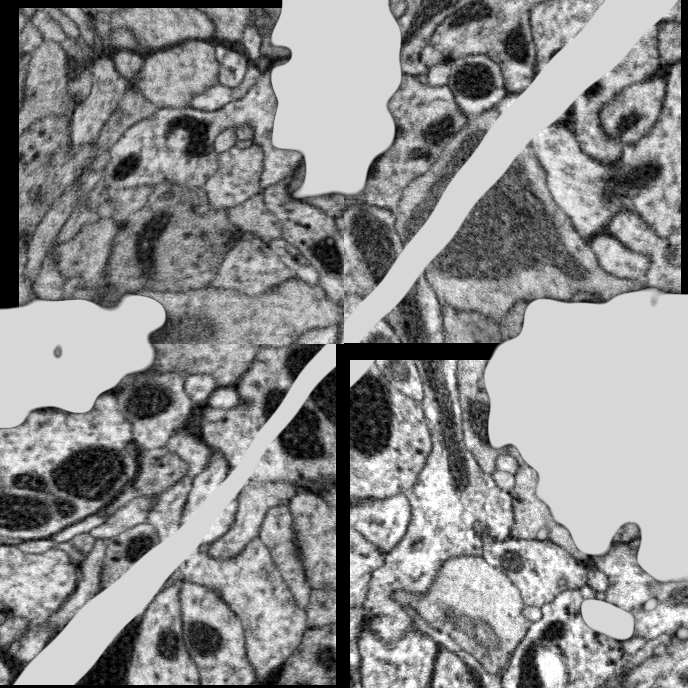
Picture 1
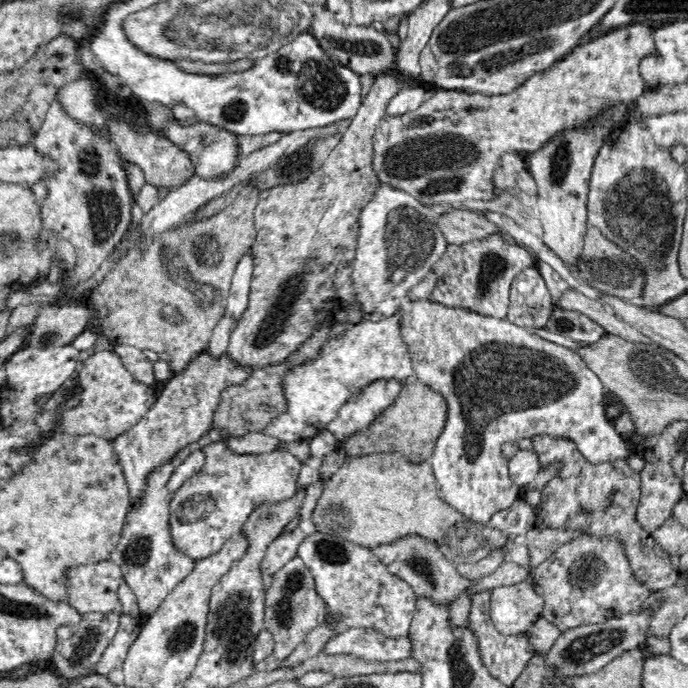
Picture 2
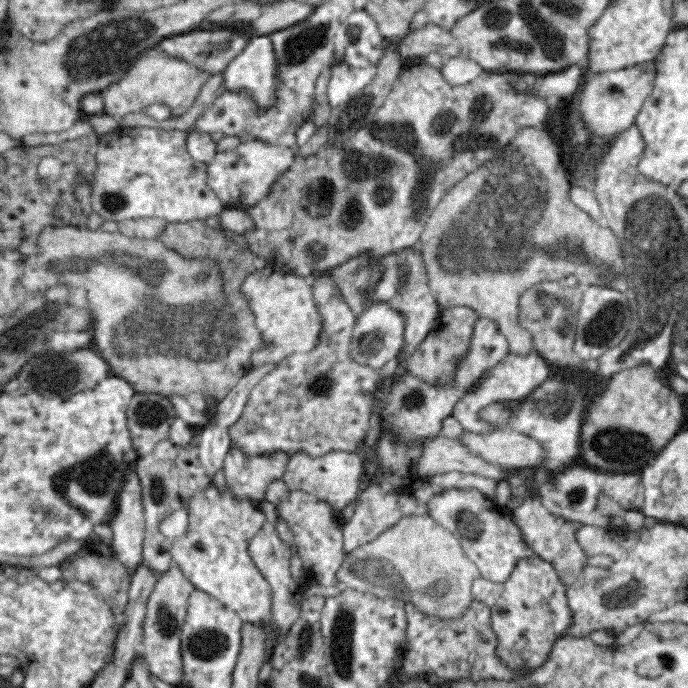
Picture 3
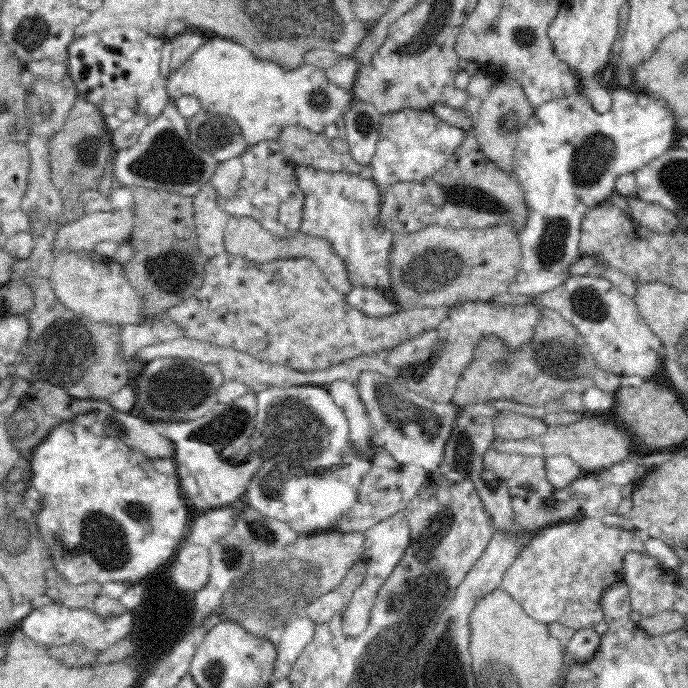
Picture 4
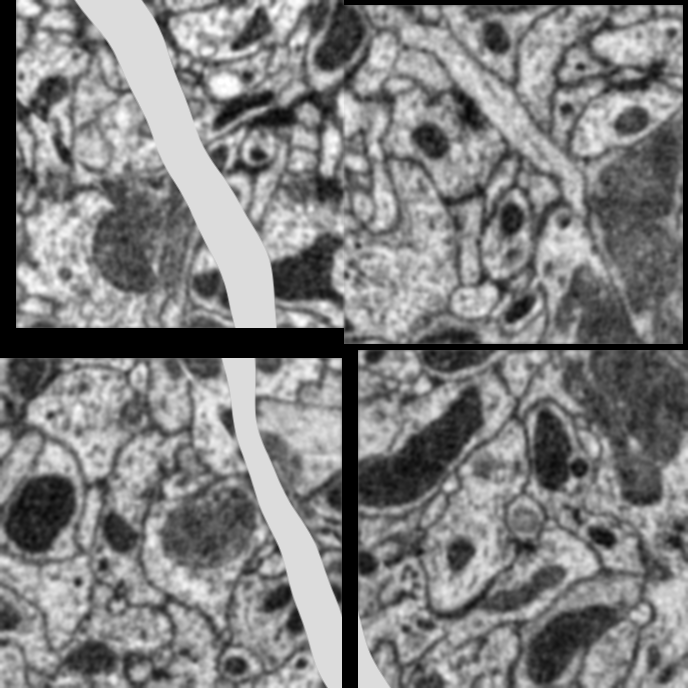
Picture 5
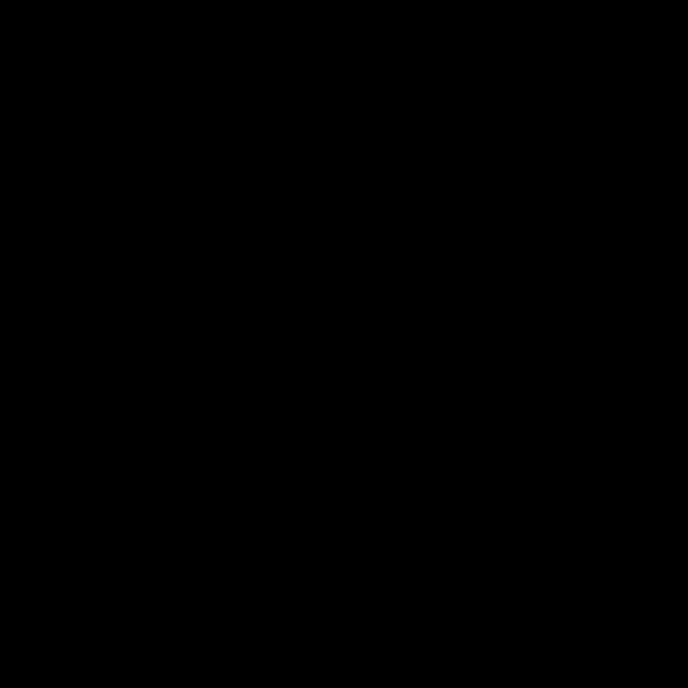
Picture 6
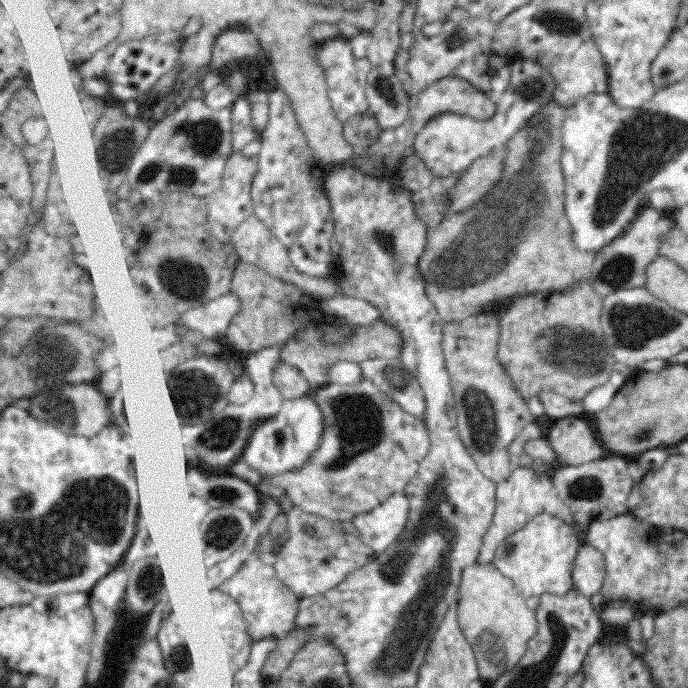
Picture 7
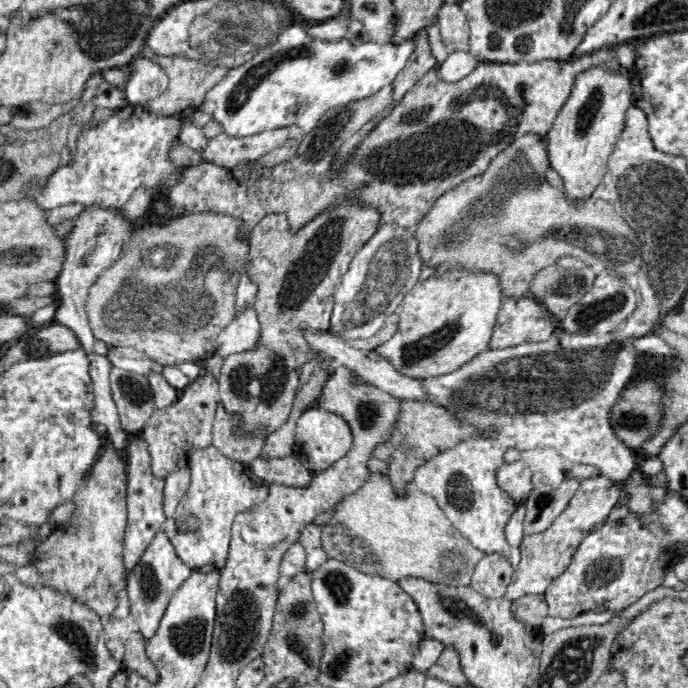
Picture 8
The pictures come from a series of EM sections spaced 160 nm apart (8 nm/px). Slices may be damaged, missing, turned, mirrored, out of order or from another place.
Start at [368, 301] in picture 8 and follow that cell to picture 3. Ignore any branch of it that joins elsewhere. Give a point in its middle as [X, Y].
[376, 339]

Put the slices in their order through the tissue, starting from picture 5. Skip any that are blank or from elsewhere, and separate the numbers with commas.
5, 2, 8, 3, 1, 7, 4

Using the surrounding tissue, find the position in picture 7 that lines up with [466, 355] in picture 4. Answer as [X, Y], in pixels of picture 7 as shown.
[493, 364]

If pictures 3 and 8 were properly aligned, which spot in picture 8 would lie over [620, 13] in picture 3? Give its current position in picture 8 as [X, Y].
[604, 9]

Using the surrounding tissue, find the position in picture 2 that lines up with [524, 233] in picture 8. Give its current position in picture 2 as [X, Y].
[526, 244]

